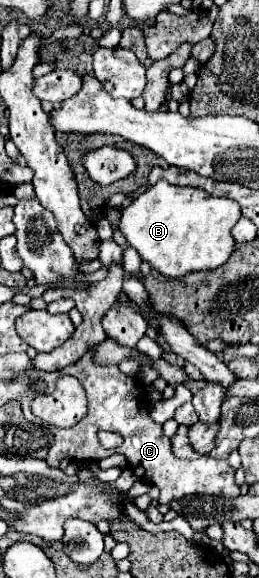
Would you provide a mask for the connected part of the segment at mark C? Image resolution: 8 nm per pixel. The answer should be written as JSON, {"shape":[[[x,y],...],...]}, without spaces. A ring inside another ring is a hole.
{"shape":[[[88,350],[78,362],[58,370],[58,372],[36,372],[32,374],[34,380],[54,382],[54,378],[62,374],[78,372],[78,378],[82,378],[82,386],[88,396],[88,414],[72,428],[68,430],[54,430],[54,444],[48,450],[48,464],[54,468],[60,464],[62,458],[88,462],[88,460],[102,460],[110,454],[124,454],[130,462],[130,468],[134,474],[142,480],[148,480],[160,488],[160,504],[170,504],[172,500],[178,500],[188,494],[214,494],[214,496],[230,496],[236,498],[240,494],[240,486],[234,482],[234,468],[228,464],[228,460],[216,460],[210,456],[200,456],[196,460],[180,460],[170,450],[170,438],[164,436],[162,424],[156,424],[150,418],[148,402],[144,400],[142,392],[138,388],[144,388],[138,378],[126,376],[118,370],[118,366],[108,364],[96,364],[92,358],[92,352]],[[98,432],[118,432],[122,436],[122,446],[118,448],[102,448],[98,442]]]}

